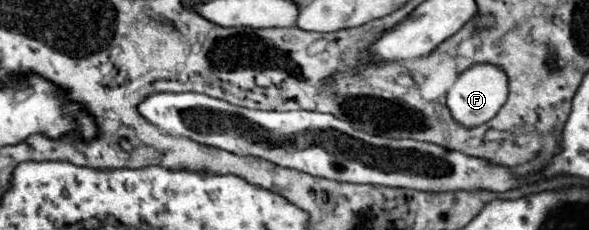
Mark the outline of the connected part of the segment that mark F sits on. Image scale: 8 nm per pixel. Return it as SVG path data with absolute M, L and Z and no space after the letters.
M480 63L458 75L452 91L446 97L446 107L450 109L450 115L456 123L470 129L470 127L478 127L490 121L502 109L502 105L506 103L506 97L508 97L506 73L496 65Z

